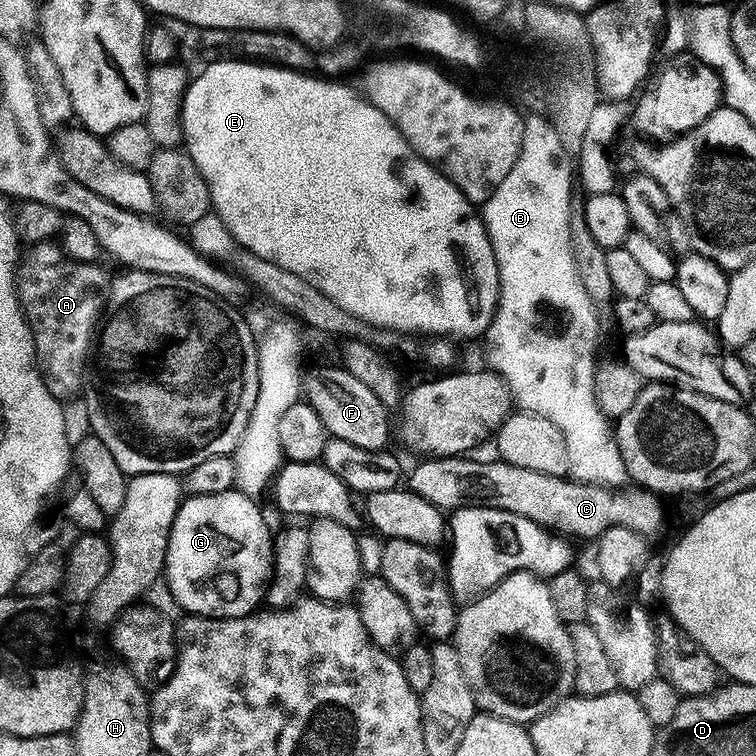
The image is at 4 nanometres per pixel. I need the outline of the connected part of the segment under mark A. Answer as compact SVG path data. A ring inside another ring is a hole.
M44 240L40 244L31 245L27 251L18 264L20 306L24 309L28 329L32 332L36 362L43 375L44 385L56 400L68 402L71 396L79 397L84 391L90 359L88 351L94 348L94 337L105 315L106 301L110 295L110 272L103 268L103 263L74 259L59 242Z

